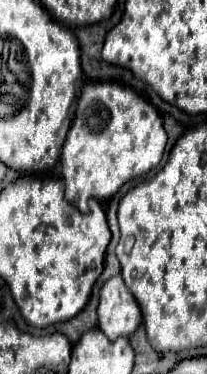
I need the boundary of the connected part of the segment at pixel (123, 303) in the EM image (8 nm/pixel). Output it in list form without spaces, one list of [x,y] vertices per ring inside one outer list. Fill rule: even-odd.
[[[121,275],[111,277],[103,285],[97,315],[99,329],[109,335],[109,339],[131,337],[131,333],[135,333],[135,329],[141,325],[139,305],[131,291],[125,287]]]

